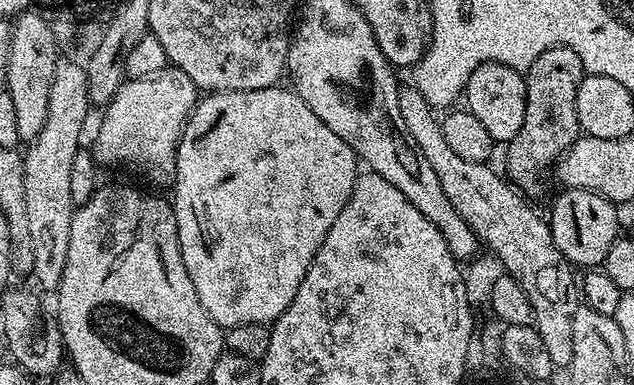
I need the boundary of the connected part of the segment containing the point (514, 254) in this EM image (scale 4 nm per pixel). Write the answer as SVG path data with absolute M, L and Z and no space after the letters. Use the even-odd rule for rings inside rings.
M408 88L400 90L399 107L403 123L413 137L413 146L423 151L435 175L439 175L443 195L447 195L459 215L463 215L478 242L484 248L486 245L501 260L505 268L502 270L513 277L523 291L527 291L533 312L532 326L537 330L539 339L543 339L543 347L547 347L547 355L551 355L553 366L568 367L573 353L573 325L579 304L579 285L575 277L573 281L574 266L561 256L559 247L555 247L548 220L542 214L540 217L520 197L522 194L492 169L492 164L467 163L467 159L455 155L443 135L438 114L433 114L436 113L434 106L423 99L417 88Z

